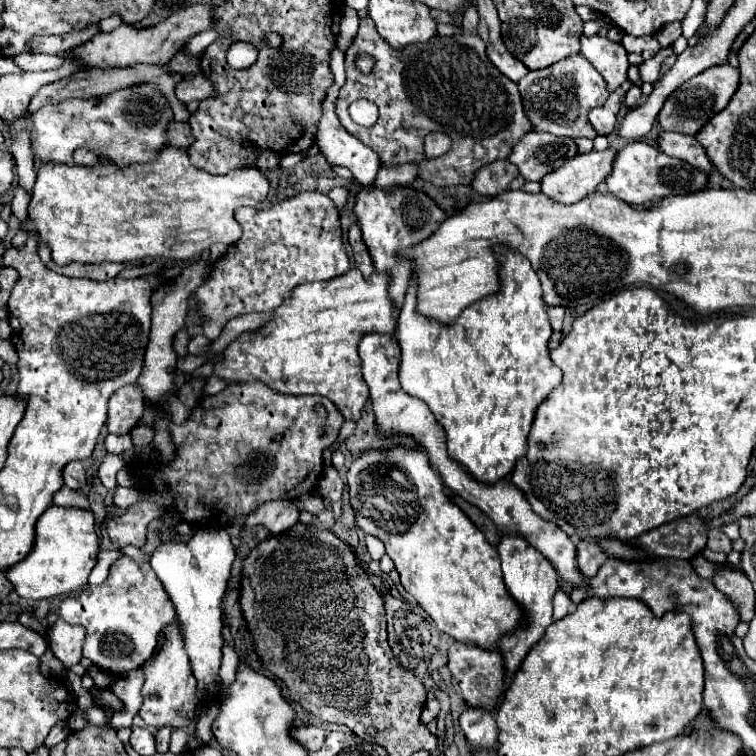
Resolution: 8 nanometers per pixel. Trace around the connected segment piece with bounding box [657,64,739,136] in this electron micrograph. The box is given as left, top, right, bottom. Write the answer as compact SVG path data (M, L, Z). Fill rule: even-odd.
M719 64L719 66L713 66L713 68L693 76L689 82L679 86L665 100L665 104L659 112L659 118L657 118L661 124L661 130L671 130L671 132L695 136L709 122L711 116L715 116L729 104L731 96L737 92L737 88L739 88L739 70L729 64Z

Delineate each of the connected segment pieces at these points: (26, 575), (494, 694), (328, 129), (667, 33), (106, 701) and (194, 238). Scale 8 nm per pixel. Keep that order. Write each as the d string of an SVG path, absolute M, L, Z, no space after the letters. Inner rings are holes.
M47 508L37 520L35 546L25 560L7 570L9 582L17 594L27 600L43 600L53 596L71 594L87 584L89 572L97 562L99 538L95 534L93 512L79 508Z
M455 642L449 648L449 670L455 678L455 682L461 688L463 700L473 708L483 710L495 710L501 702L501 696L505 692L505 664L501 662L501 654L497 650L483 650L475 644Z
M333 48L333 54L331 54L331 70L333 70L333 76L335 76L335 82L333 86L327 90L327 96L323 100L323 116L319 120L319 130L317 130L317 146L321 150L321 154L329 160L329 164L333 166L345 166L353 172L353 178L365 186L373 184L381 164L379 164L379 156L369 148L369 146L363 146L363 142L359 142L357 138L353 138L339 122L337 114L335 114L335 100L339 96L339 90L341 86L345 84L345 70L343 70L343 54L339 52L339 48Z
M673 22L665 25L655 37L662 47L666 48L673 44L673 42L682 35L681 22Z
M93 688L93 690L91 690L91 694L95 696L97 704L99 704L99 706L103 706L103 708L107 710L107 714L121 712L121 702L117 700L117 696L115 696L115 694L111 694L111 692L99 692L99 688Z
M165 146L157 160L149 164L131 164L127 168L115 168L111 164L97 166L67 166L45 162L33 186L31 202L27 208L27 220L21 228L35 232L39 242L45 242L51 250L55 264L65 266L71 262L97 264L97 262L127 262L145 256L189 260L209 250L211 244L223 242L231 246L241 238L241 226L233 218L237 206L257 206L269 194L269 182L257 168L239 168L225 176L213 176L205 170L197 170L183 148Z

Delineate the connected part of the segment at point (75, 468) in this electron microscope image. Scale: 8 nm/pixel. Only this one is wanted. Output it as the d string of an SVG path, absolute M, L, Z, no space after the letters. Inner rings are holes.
M73 460L65 466L63 480L65 480L65 486L69 486L71 490L83 490L85 488L87 474L85 474L85 468L81 466L79 460Z

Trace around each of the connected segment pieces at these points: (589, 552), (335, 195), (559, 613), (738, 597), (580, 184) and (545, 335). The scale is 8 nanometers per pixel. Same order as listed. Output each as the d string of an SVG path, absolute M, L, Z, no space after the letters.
M577 542L577 570L585 574L585 578L591 578L597 574L597 570L603 566L607 556L601 552L601 548L595 542Z
M333 188L333 190L329 192L329 198L333 200L333 204L337 206L339 212L343 210L343 206L345 206L345 202L347 202L347 194L349 194L349 188Z
M557 590L555 598L553 598L553 618L559 620L563 616L569 614L569 608L571 608L571 598L565 590Z
M723 564L721 570L715 572L711 582L717 586L717 590L727 594L727 598L733 602L733 606L737 606L737 612L741 614L741 622L749 622L749 618L753 618L755 592L753 592L749 578L745 578L745 574L741 574L741 570L737 570L735 566Z
M615 148L577 154L541 180L541 192L561 204L583 200L585 196L593 194L601 182L605 182L613 168L615 154Z
M493 246L493 256L499 262L499 290L469 304L469 308L449 324L425 318L417 312L417 272L413 272L395 330L395 338L401 346L399 380L403 390L429 406L447 432L449 456L457 458L479 482L497 482L513 470L517 458L525 456L535 410L563 378L563 372L549 358L547 342L553 328L549 324L539 278L529 260L509 246Z

